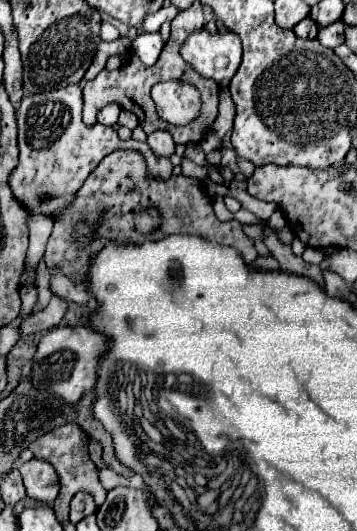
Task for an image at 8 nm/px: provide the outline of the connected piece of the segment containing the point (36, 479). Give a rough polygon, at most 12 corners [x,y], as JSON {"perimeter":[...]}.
{"perimeter":[[30,459],[18,467],[26,495],[52,505],[58,475],[48,461]]}

